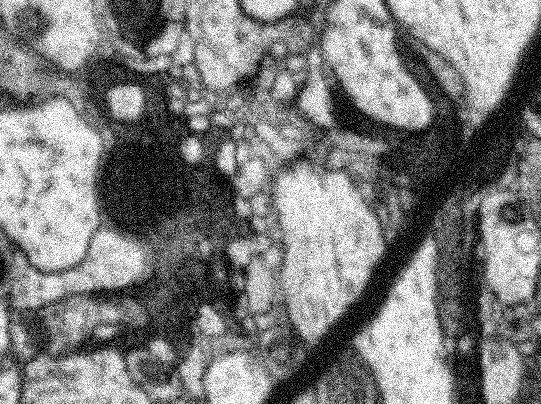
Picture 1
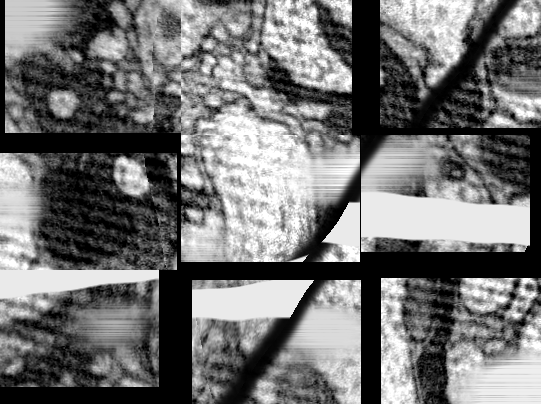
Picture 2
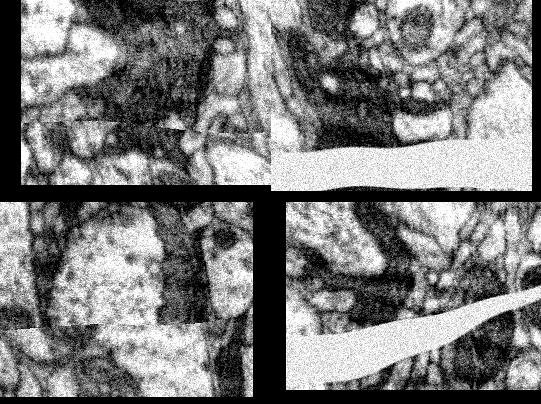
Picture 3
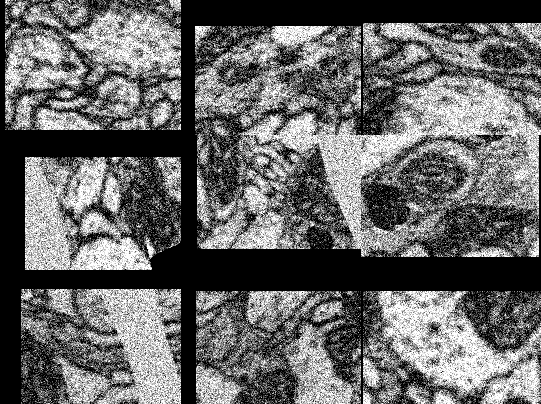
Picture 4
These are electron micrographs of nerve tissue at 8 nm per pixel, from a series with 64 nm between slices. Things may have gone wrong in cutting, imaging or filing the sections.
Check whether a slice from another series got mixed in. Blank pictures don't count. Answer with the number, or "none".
4

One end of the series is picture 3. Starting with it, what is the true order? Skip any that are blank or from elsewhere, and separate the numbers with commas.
3, 2, 1

